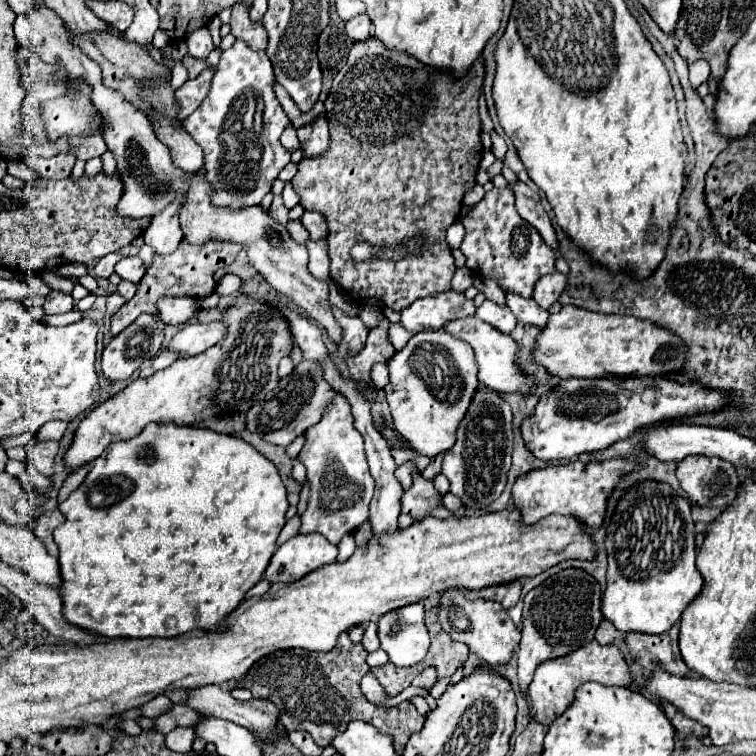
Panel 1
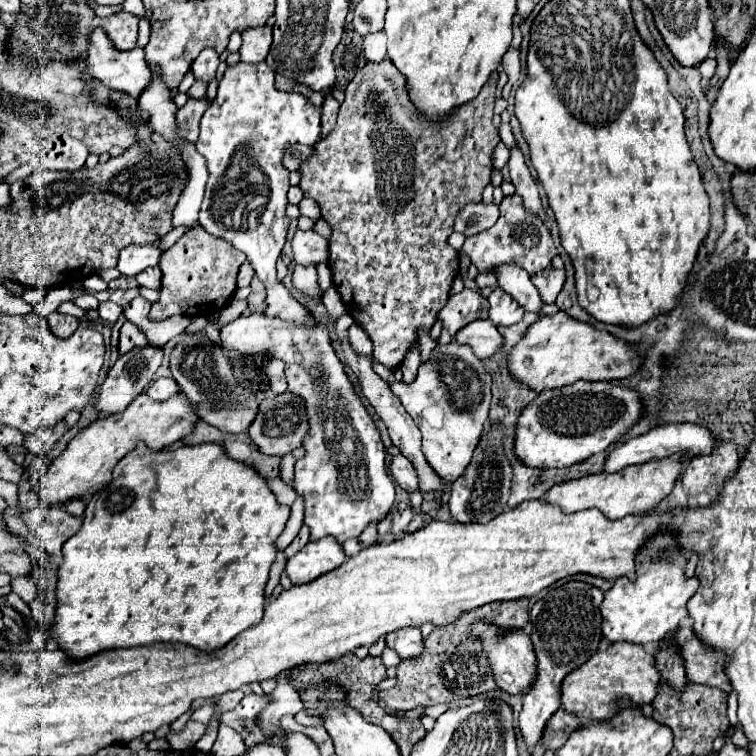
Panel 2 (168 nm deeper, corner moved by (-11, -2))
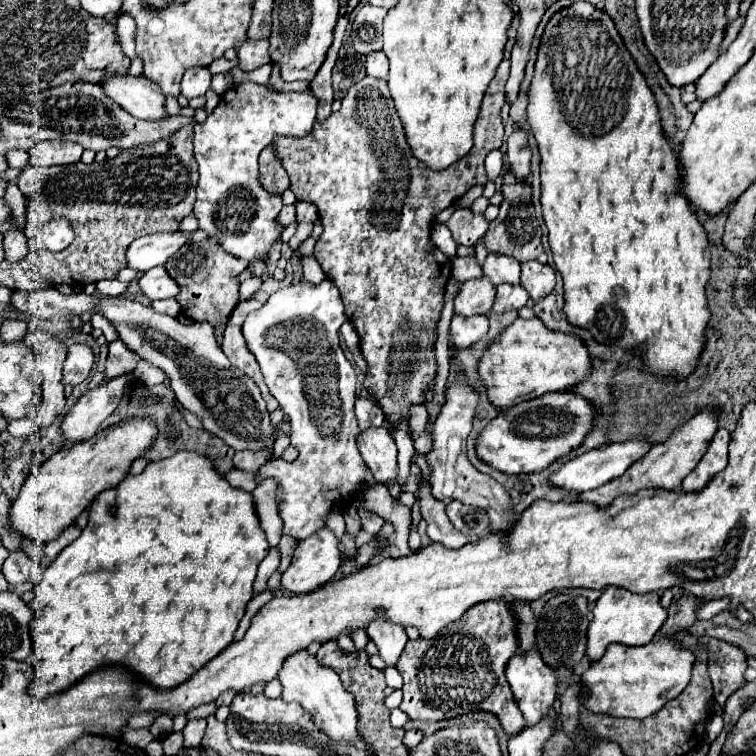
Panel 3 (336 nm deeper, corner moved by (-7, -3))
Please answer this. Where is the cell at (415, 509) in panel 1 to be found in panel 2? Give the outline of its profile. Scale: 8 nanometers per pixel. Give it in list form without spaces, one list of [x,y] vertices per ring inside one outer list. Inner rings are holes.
[[[401,454],[393,456],[391,464],[389,464],[389,472],[393,476],[393,480],[407,492],[415,492],[417,488],[417,478],[415,478],[415,468],[411,466],[411,462],[407,462],[407,458],[403,458]]]

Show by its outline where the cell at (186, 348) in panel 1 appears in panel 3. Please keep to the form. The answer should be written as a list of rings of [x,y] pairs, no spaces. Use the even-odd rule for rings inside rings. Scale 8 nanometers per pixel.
[[[325,279],[321,285],[289,285],[273,293],[267,303],[251,311],[243,323],[243,339],[247,349],[255,355],[265,383],[271,395],[279,401],[281,409],[291,421],[291,445],[299,451],[295,461],[267,461],[259,475],[261,479],[273,477],[281,485],[283,501],[279,503],[279,515],[283,519],[283,533],[295,539],[307,539],[315,531],[325,527],[331,511],[347,505],[349,499],[361,491],[369,467],[359,455],[359,425],[355,417],[355,389],[357,377],[353,365],[347,361],[339,347],[339,327],[345,321],[343,301],[337,287],[331,279]]]

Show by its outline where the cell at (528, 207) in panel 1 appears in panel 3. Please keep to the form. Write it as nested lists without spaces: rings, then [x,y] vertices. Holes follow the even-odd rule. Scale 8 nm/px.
[[[517,129],[507,139],[507,159],[509,159],[509,171],[519,181],[527,181],[529,165],[531,165],[531,151],[527,145],[527,133],[525,131]]]

